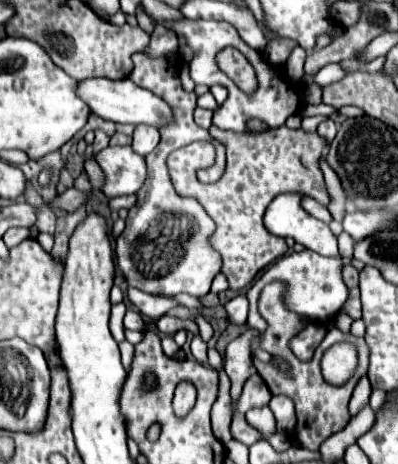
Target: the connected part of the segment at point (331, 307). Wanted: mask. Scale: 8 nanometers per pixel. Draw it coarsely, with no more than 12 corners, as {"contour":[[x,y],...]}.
{"contour":[[310,249],[274,261],[250,287],[248,325],[264,285],[288,283],[286,303],[312,321],[328,321],[346,303],[342,259]]}

